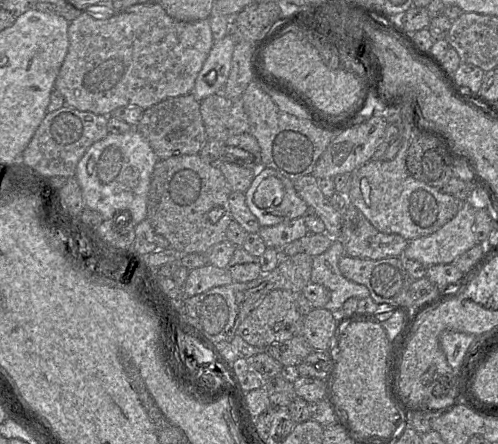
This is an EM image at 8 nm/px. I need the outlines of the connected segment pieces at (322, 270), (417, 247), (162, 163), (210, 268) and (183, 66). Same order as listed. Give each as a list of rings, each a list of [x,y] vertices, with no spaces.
[[[333,239],[327,251],[312,258],[310,282],[321,284],[330,291],[330,300],[324,308],[337,315],[349,298],[364,299],[370,296],[366,286],[348,280],[340,272],[339,260],[344,255],[342,243]]]
[[[462,202],[458,213],[436,232],[409,241],[402,257],[405,260],[415,260],[425,266],[437,264],[452,264],[460,255],[478,244],[474,233],[475,211],[481,208],[476,202]]]
[[[199,154],[173,155],[159,159],[151,176],[147,197],[147,219],[153,229],[169,242],[170,248],[180,254],[204,254],[212,246],[226,240],[226,231],[232,220],[228,203],[231,192],[218,165],[206,162]]]
[[[206,264],[189,271],[183,290],[187,297],[194,296],[213,287],[230,284],[233,281],[227,268],[218,268],[212,264]]]
[[[159,1],[120,14],[106,15],[106,12],[97,10],[79,14],[69,24],[68,38],[68,51],[57,75],[55,88],[64,97],[65,105],[107,117],[120,107],[138,106],[146,110],[168,98],[190,94],[214,45],[208,19],[176,21],[166,13]]]

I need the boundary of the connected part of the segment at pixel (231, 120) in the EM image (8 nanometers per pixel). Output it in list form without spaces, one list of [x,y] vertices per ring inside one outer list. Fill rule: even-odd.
[[[222,91],[208,96],[200,102],[200,113],[208,139],[224,142],[228,138],[249,132],[249,119],[241,101],[226,97]]]

